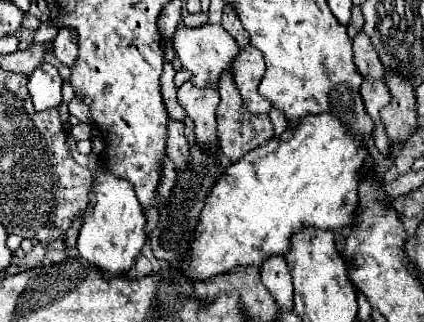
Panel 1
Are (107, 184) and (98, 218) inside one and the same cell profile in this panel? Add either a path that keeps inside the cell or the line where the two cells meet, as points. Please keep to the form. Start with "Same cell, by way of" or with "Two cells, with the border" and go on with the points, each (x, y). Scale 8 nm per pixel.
Same cell, by way of (110, 200), (97, 217)

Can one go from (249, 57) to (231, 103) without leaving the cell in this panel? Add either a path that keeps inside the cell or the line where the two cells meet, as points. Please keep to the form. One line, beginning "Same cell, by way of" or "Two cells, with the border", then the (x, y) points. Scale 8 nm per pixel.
Two cells, with the border (232, 71), (234, 82), (236, 83), (238, 90), (240, 91), (240, 96), (242, 96), (242, 100), (244, 101), (244, 106), (252, 114), (268, 115)

